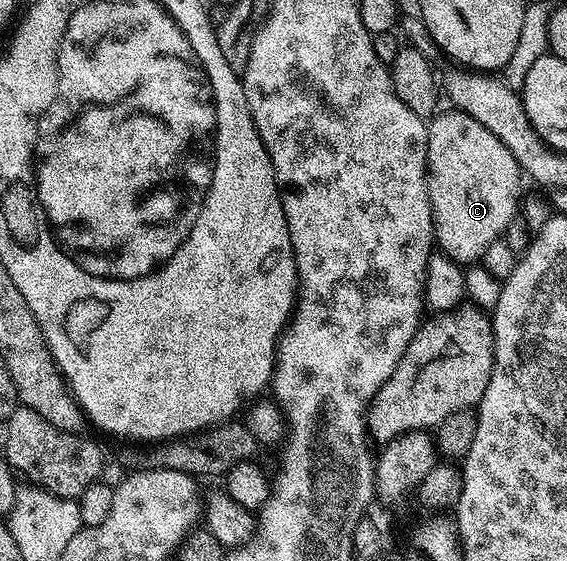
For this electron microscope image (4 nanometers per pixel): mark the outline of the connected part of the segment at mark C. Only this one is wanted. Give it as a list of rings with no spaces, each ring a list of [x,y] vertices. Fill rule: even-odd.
[[[458,109],[450,110],[451,111],[445,112],[444,115],[442,115],[442,113],[436,114],[434,118],[427,123],[427,192],[429,193],[429,201],[431,202],[431,222],[435,224],[433,237],[437,242],[438,248],[444,254],[447,254],[450,259],[454,259],[456,263],[467,265],[472,261],[482,260],[479,258],[481,258],[498,239],[500,242],[500,240],[504,238],[509,221],[513,221],[513,217],[520,210],[521,194],[519,195],[519,177],[521,178],[521,170],[509,149],[507,149],[493,133],[489,133],[489,129],[485,129],[485,125],[481,125],[481,121],[469,117],[465,112]]]

